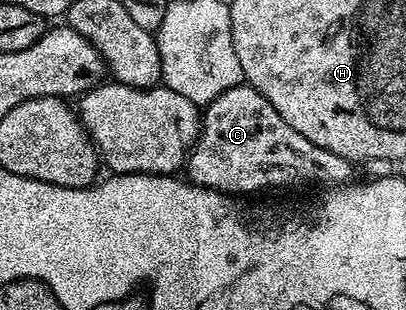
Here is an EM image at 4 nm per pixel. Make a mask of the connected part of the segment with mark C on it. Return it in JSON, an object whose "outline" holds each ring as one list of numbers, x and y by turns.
{"outline":[[239,85,222,92,220,96,204,107,202,132,198,134,194,150,191,151,189,159,186,160,184,175,189,182,195,183,197,187,206,187,210,191,225,191,226,194,235,197,250,197,253,196,250,195,253,191,262,191,265,187,302,187,305,183,345,185,355,178,354,171,356,171,355,164,350,163,344,157,336,157,336,153,328,153,328,149,320,149,320,145,312,145,312,141,308,141,308,137,296,133,296,129,292,129,292,125,288,125,288,121,284,121,284,117,280,117,280,113,276,113,276,109,272,109,272,105,268,105,266,98,260,93,256,93,256,89,252,89,249,85]]}

